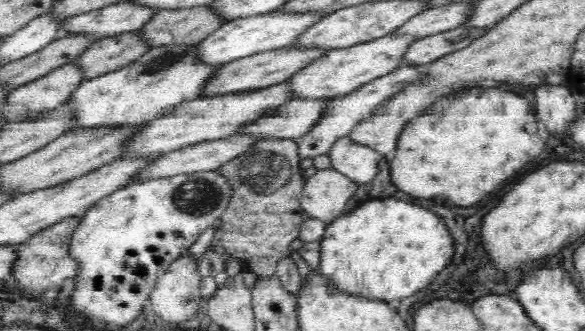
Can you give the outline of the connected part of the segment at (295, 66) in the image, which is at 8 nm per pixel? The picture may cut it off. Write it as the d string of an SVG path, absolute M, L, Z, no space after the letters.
M288 44L233 59L225 63L224 71L216 77L216 80L213 80L212 84L209 84L208 90L203 95L235 92L235 90L241 91L249 88L265 88L267 85L277 84L305 71L305 68L327 56L329 50L331 47L325 47L325 45Z

